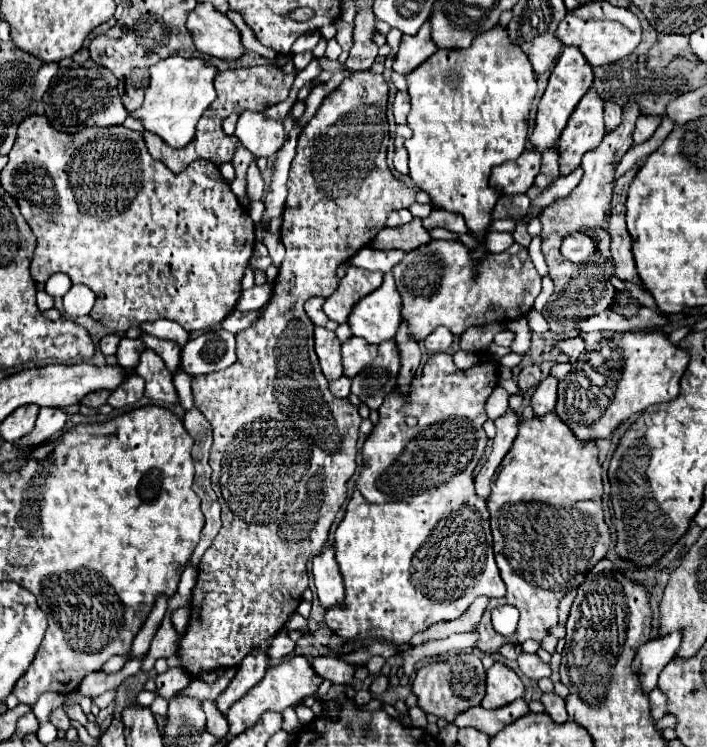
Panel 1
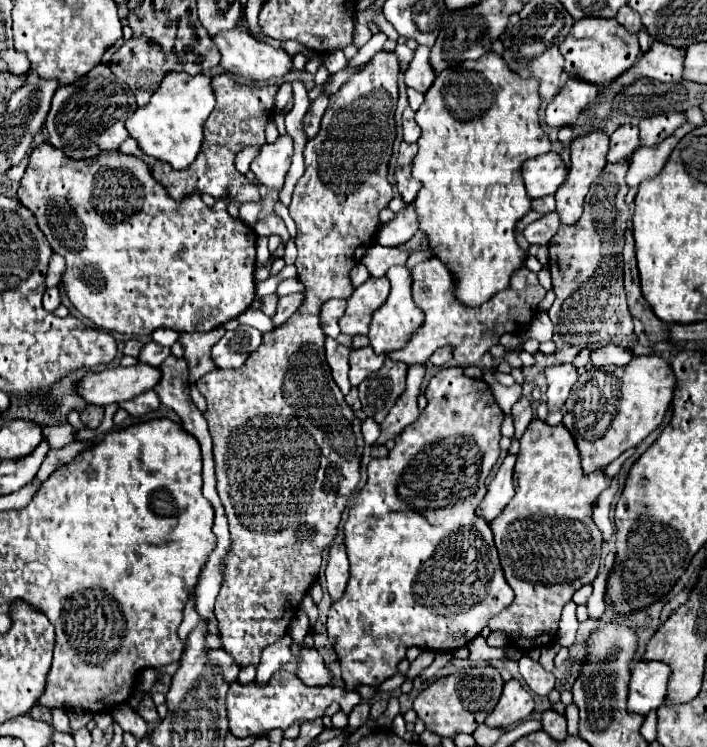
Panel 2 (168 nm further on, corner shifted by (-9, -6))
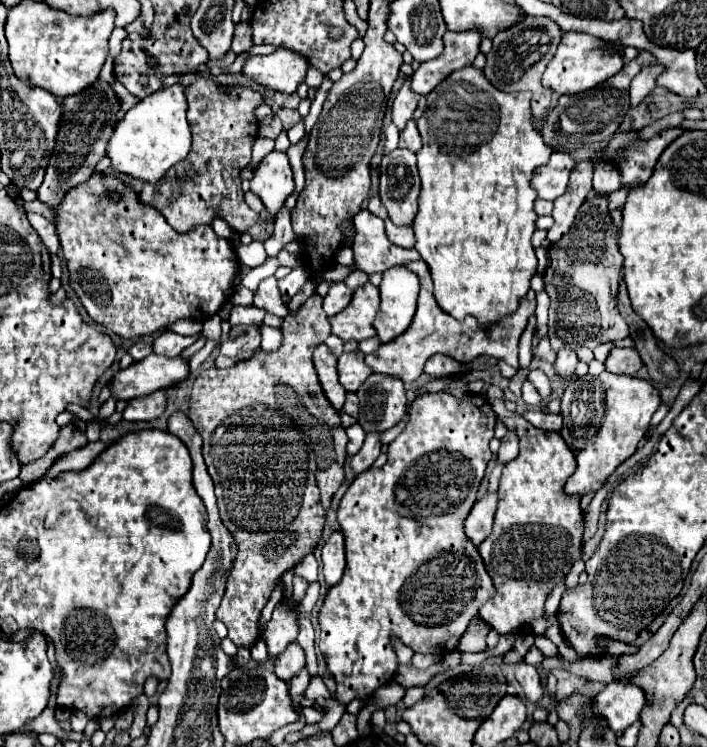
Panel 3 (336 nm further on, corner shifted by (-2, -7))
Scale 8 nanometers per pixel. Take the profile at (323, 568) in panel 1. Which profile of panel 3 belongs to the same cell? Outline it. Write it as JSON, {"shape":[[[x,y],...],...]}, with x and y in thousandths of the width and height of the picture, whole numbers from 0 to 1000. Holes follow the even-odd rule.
{"shape":[[[474,711],[463,727],[454,735],[454,748],[457,748],[457,767],[460,778],[465,786],[477,783],[482,778],[485,762],[488,762],[488,735],[485,735],[485,716]]]}

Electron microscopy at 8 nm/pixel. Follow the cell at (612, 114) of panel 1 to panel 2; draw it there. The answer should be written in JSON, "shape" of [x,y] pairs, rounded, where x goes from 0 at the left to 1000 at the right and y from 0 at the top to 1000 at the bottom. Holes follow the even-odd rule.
{"shape":[[[880,169],[863,182],[863,203],[857,206],[857,217],[888,217],[897,203],[905,198],[905,182],[900,169]]]}

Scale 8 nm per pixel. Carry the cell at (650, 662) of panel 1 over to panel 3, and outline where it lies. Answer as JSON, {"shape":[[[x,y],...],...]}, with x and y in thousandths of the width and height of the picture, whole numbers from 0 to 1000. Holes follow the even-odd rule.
{"shape":[[[867,912],[842,933],[842,954],[856,960],[867,979],[881,979],[904,963],[912,930],[895,914]]]}

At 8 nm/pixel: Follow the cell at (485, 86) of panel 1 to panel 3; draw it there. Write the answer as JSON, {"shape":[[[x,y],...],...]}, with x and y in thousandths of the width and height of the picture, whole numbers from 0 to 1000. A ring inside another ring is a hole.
{"shape":[[[661,87],[604,127],[604,143],[590,159],[598,197],[590,202],[595,258],[593,282],[584,293],[587,333],[607,355],[621,411],[644,427],[669,422],[683,438],[731,414],[734,400],[748,390],[751,368],[760,363],[760,344],[751,331],[760,285],[754,282],[757,256],[748,240],[757,224],[774,218],[779,197],[751,167],[748,135],[751,124],[711,124],[689,108],[680,92]]]}

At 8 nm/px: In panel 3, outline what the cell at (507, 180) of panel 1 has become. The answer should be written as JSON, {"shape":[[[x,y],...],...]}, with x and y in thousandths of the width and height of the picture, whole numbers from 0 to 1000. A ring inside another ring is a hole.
{"shape":[[[785,202],[779,207],[779,216],[762,224],[762,229],[757,229],[757,234],[751,237],[751,250],[757,253],[760,264],[782,269],[791,261],[796,261],[802,253],[805,229],[810,224],[813,216],[799,202]]]}

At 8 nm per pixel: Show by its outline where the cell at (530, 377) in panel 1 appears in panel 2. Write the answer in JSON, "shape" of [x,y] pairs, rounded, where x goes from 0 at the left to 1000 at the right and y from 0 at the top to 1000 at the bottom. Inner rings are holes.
{"shape":[[[738,533],[736,538],[730,538],[727,541],[727,546],[724,546],[724,560],[727,560],[727,573],[730,573],[730,578],[727,578],[727,589],[736,589],[738,586],[738,581],[741,581],[741,576],[744,576],[744,570],[752,565],[752,560],[755,560],[755,552],[752,552],[752,546],[750,546],[750,535],[744,535],[744,533]]]}

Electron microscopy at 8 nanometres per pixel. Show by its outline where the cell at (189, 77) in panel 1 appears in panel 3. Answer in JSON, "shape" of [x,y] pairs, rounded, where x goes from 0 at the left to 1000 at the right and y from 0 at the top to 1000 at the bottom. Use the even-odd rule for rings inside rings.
{"shape":[[[256,111],[222,119],[177,151],[177,157],[165,165],[151,197],[157,224],[165,232],[182,232],[194,240],[222,245],[248,218],[264,210],[270,202],[270,175],[264,165],[262,119],[264,116]]]}

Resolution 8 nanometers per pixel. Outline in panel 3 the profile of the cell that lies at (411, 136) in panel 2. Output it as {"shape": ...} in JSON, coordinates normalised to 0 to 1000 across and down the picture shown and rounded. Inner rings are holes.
{"shape":[[[587,162],[576,165],[576,170],[564,181],[567,181],[564,197],[573,197],[573,199],[581,199],[581,202],[590,202],[595,197],[595,183],[593,183],[593,175],[587,170]]]}

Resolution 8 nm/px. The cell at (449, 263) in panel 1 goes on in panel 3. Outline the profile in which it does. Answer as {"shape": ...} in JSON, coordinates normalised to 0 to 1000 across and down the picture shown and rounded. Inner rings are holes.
{"shape":[[[598,347],[593,349],[579,349],[576,360],[584,363],[593,371],[595,379],[595,392],[590,400],[590,419],[581,432],[581,438],[564,448],[559,456],[539,462],[530,475],[519,475],[516,486],[530,497],[530,499],[545,499],[556,505],[567,505],[573,513],[587,510],[598,499],[601,483],[615,475],[615,473],[629,473],[638,475],[641,481],[649,481],[649,486],[666,486],[678,475],[694,475],[700,481],[714,481],[723,491],[734,494],[734,481],[731,481],[731,459],[737,446],[743,443],[745,427],[757,419],[757,390],[748,387],[745,395],[734,403],[731,416],[726,416],[711,432],[700,432],[692,440],[680,438],[672,424],[658,424],[655,430],[641,427],[638,422],[627,419],[624,411],[618,408],[612,398],[612,379],[610,379],[610,365],[604,363],[604,352]]]}

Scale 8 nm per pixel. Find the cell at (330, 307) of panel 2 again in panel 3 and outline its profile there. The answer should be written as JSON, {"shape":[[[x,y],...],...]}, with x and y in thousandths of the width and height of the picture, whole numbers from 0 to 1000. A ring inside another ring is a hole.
{"shape":[[[471,379],[468,387],[465,387],[465,392],[457,400],[457,416],[465,424],[477,422],[479,416],[485,416],[494,408],[496,395],[499,395],[499,390],[488,379]]]}

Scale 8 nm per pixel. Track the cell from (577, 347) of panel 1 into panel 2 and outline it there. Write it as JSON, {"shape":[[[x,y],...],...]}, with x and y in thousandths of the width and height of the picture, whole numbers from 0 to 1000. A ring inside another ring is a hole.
{"shape":[[[863,461],[857,466],[849,466],[849,469],[840,469],[837,471],[837,487],[843,493],[851,493],[851,490],[885,490],[891,487],[897,471],[891,466],[880,466],[880,463],[871,463],[871,461]]]}

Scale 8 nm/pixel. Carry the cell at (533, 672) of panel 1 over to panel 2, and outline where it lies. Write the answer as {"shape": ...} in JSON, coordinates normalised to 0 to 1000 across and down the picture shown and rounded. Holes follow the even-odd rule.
{"shape":[[[738,878],[736,889],[736,902],[744,910],[747,921],[761,929],[761,932],[775,932],[778,924],[786,918],[786,908],[781,900],[772,900],[758,884],[752,884],[750,878]]]}

